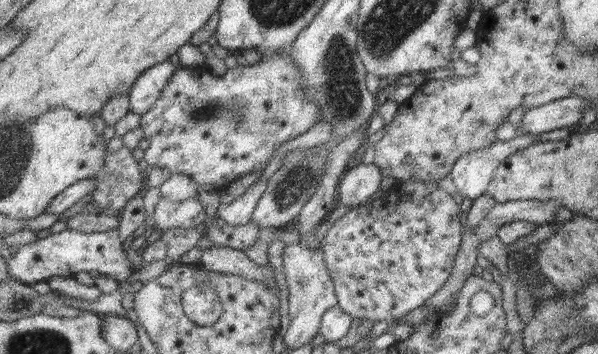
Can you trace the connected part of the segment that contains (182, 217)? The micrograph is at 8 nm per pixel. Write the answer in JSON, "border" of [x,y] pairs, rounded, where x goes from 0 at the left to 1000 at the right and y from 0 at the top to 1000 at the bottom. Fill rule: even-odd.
{"border":[[[269,554],[254,610],[259,644],[273,653],[293,641],[338,638],[343,613],[344,605],[328,554],[306,565],[306,571],[289,571]]]}

